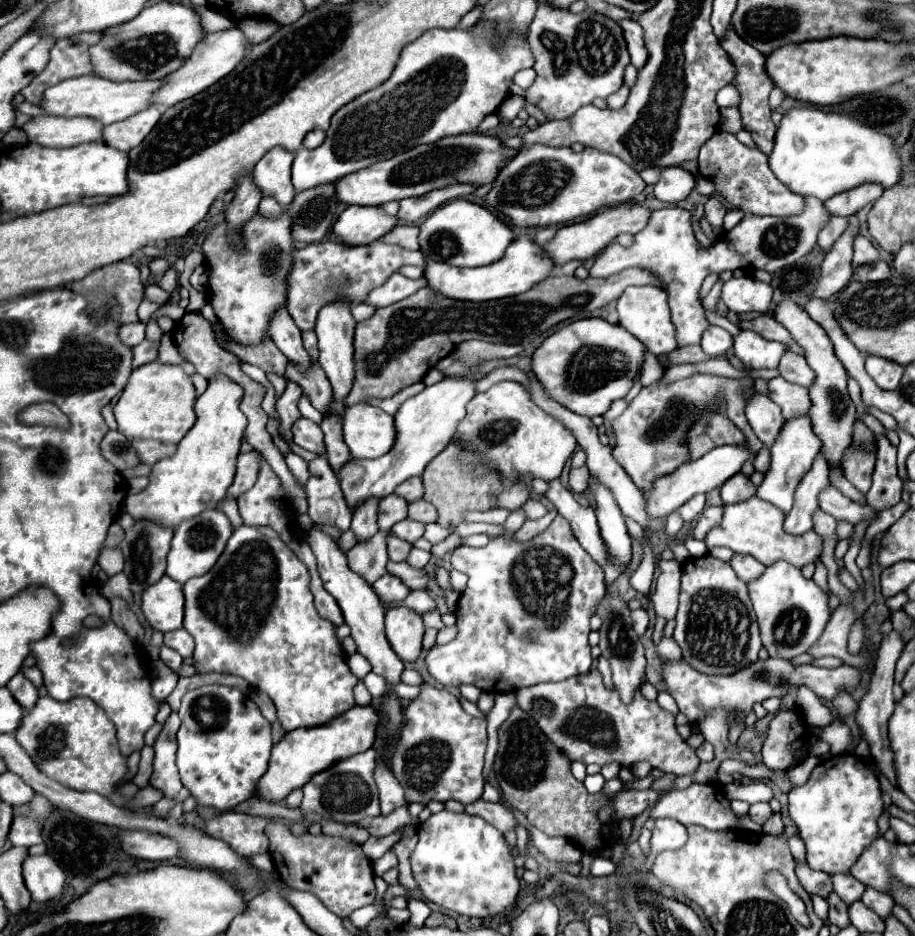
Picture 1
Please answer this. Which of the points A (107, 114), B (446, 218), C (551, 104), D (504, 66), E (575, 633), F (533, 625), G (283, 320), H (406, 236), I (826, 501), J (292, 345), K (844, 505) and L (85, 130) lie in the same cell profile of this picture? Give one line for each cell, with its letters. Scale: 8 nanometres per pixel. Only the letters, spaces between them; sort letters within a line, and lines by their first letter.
A
B
C
D
E F
G J
H
I K
L

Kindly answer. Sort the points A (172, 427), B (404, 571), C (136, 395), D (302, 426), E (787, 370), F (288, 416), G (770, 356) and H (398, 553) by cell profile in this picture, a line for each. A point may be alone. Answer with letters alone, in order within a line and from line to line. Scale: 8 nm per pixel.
A C
B
D
E
F
G
H

